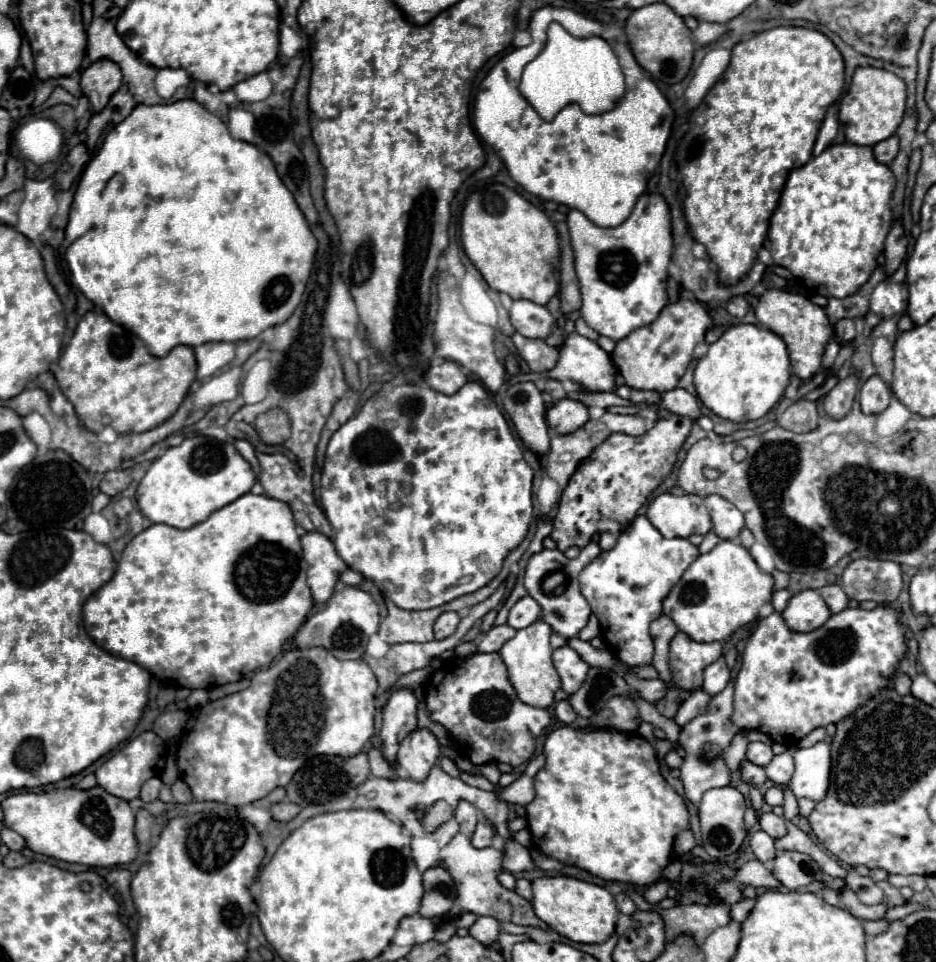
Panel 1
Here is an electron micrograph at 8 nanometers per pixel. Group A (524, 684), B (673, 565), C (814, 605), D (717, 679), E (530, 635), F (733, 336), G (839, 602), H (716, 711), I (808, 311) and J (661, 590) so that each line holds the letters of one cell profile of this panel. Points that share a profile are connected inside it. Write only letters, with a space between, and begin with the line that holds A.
A E
B J
C
D
F
G
H
I

